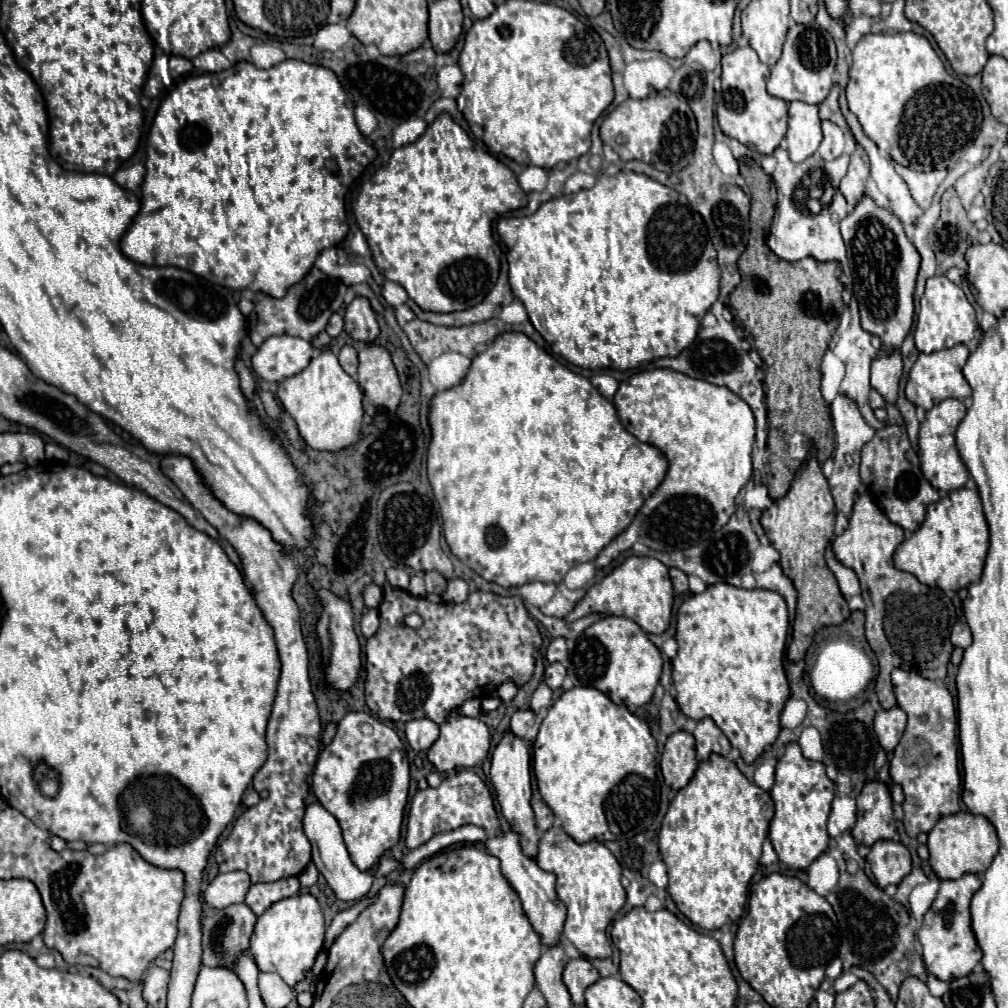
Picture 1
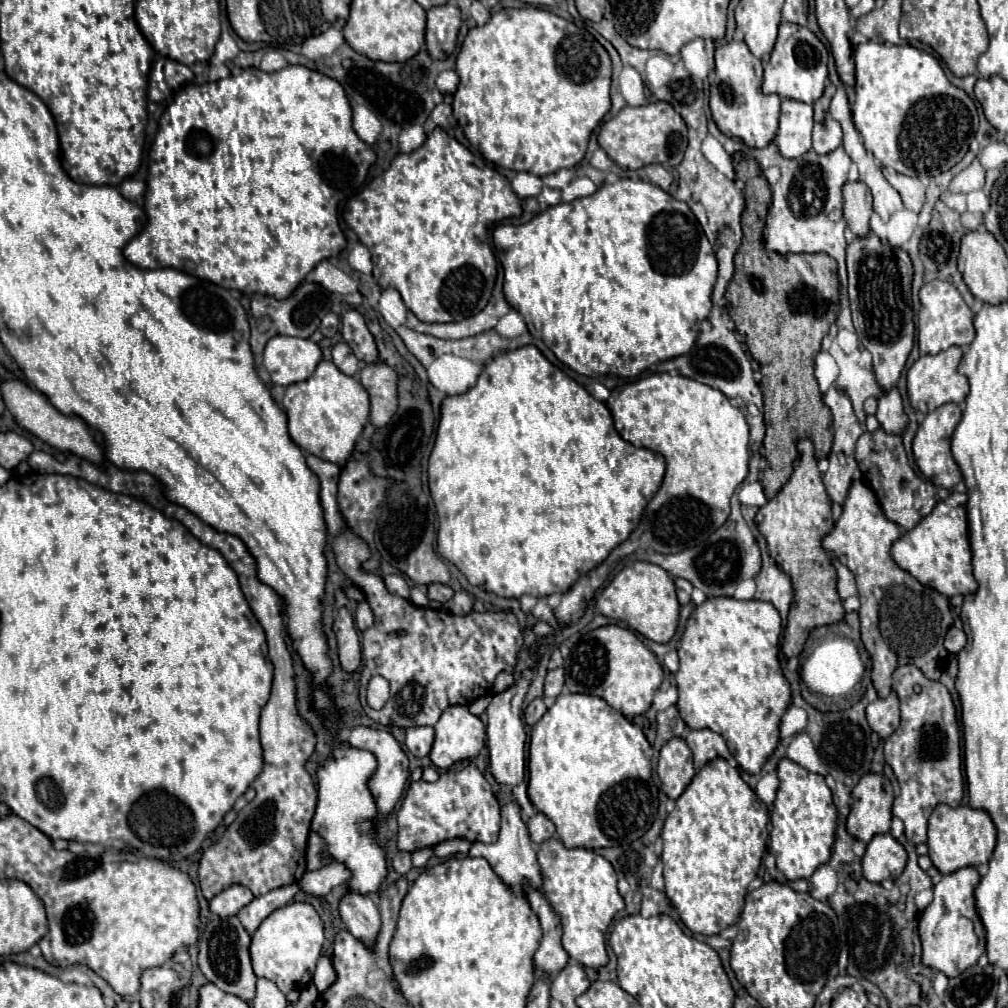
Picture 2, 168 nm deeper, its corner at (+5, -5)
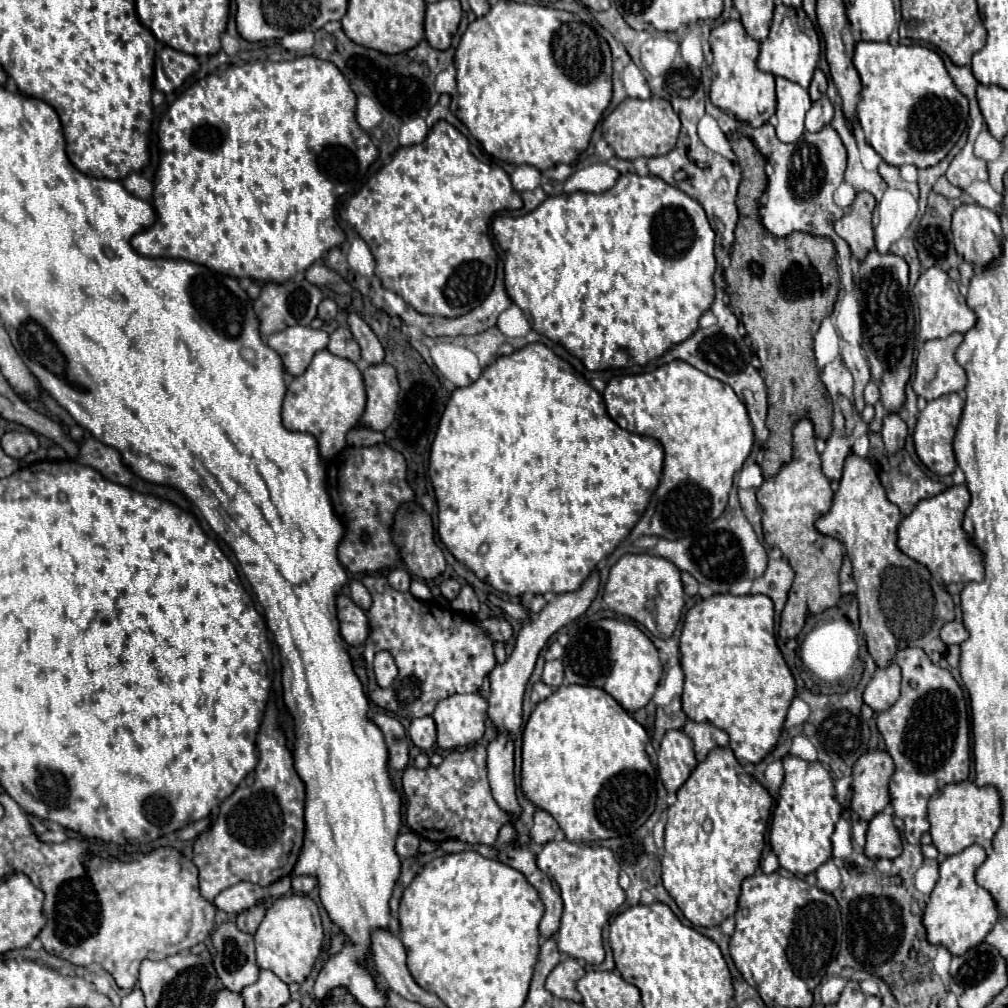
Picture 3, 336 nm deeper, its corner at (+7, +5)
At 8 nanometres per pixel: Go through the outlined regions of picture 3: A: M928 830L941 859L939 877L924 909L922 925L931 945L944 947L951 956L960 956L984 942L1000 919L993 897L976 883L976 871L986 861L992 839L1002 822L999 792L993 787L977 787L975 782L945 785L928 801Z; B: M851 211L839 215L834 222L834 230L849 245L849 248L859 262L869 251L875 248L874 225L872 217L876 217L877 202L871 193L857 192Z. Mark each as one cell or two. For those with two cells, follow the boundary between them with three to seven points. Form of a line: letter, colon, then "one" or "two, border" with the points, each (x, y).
A: two, border (987, 852), (978, 844), (971, 844), (959, 852), (941, 857)
B: one

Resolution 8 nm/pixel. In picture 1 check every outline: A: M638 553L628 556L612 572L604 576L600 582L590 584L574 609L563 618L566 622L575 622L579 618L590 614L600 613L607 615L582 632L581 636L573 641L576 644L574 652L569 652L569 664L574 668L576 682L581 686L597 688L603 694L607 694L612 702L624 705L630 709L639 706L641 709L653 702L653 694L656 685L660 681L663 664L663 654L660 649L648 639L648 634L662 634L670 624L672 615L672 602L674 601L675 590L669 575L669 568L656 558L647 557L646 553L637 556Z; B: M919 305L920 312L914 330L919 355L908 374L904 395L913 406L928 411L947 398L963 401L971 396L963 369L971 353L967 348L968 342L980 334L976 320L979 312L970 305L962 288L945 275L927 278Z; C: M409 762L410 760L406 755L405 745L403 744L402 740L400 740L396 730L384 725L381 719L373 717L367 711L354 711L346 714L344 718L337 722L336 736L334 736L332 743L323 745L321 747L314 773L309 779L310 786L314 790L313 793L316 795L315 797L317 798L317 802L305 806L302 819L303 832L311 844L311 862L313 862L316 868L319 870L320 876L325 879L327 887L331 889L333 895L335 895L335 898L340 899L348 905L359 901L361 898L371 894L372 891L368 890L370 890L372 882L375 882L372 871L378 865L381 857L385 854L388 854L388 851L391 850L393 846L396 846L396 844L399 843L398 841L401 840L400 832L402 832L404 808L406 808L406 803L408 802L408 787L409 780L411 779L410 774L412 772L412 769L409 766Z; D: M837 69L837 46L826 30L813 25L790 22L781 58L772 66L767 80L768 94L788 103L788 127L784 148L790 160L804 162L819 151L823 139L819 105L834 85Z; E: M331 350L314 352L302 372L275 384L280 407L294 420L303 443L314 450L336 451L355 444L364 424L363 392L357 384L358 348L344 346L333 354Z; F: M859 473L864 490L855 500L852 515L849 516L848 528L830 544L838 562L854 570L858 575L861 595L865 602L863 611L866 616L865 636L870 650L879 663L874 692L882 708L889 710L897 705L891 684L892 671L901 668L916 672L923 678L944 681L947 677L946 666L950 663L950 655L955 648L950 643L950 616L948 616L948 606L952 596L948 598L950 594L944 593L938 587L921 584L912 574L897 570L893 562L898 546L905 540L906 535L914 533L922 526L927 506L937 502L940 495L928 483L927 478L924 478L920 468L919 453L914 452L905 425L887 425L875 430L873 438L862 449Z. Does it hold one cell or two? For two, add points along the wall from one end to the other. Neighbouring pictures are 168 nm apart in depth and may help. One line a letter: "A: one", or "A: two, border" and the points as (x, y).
A: two, border (607, 615), (613, 614), (632, 619), (647, 635)
B: two, border (966, 345), (958, 343), (930, 353), (919, 353)
C: two, border (317, 802), (337, 821), (351, 861), (359, 869), (371, 872)
D: two, border (788, 103), (799, 100), (818, 105)
E: two, border (336, 352), (339, 365), (356, 381)
F: two, border (864, 490), (881, 511), (907, 534)

